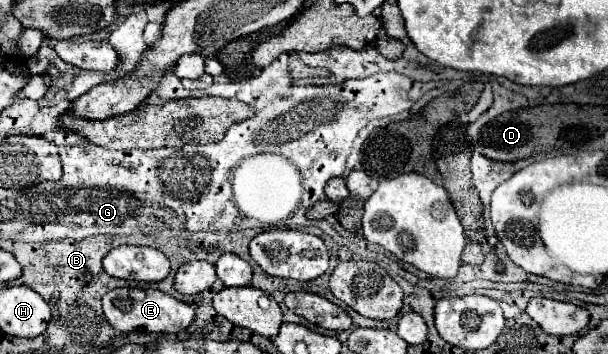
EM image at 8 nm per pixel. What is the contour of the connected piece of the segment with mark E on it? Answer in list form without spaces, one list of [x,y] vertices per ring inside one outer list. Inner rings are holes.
[[[116,288],[104,294],[102,298],[102,310],[104,316],[108,318],[108,322],[120,330],[120,332],[132,332],[132,330],[140,330],[140,332],[180,332],[184,328],[190,326],[190,322],[194,320],[194,308],[186,302],[176,300],[174,296],[168,296],[162,290],[156,288]]]

